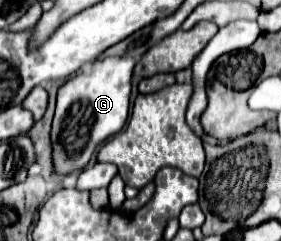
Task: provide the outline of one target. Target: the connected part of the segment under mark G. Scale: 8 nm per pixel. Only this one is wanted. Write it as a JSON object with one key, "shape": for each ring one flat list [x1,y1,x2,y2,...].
{"shape":[[106,56,104,60,96,60,90,70,70,78,58,90,56,116,52,124,56,174,82,170,92,158,96,146,122,130,128,120,134,66,136,60,132,56]]}

